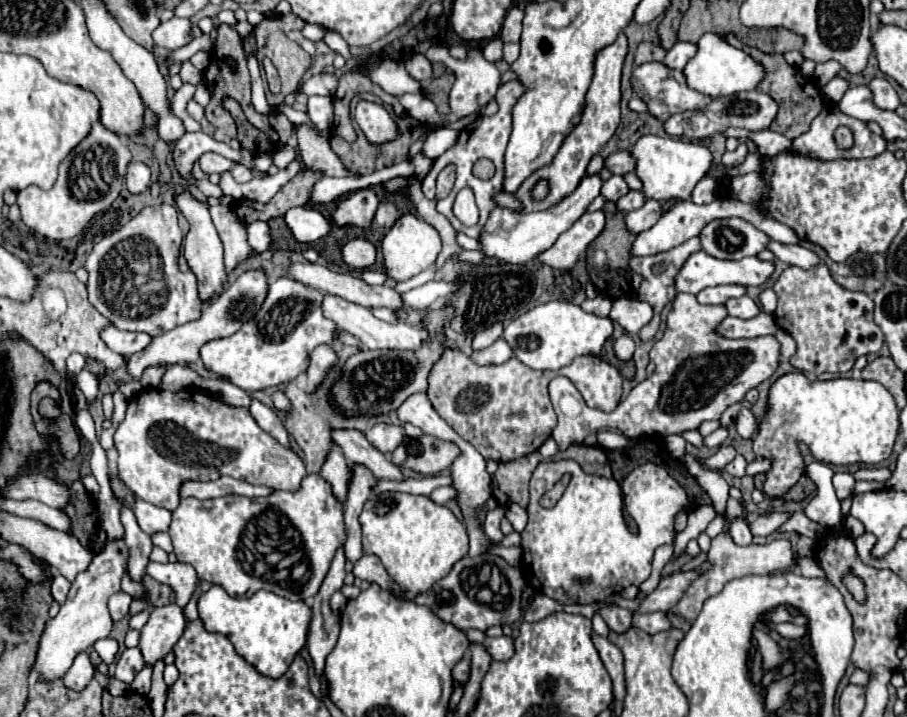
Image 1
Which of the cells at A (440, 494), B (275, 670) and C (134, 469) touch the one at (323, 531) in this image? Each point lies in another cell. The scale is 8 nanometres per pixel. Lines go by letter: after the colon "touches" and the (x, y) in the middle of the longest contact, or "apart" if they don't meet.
A: apart
B: touches (255, 592)
C: touches (292, 491)

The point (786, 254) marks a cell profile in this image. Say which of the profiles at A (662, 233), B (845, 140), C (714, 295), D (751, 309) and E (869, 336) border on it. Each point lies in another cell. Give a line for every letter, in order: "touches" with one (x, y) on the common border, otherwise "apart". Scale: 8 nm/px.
A: touches (784, 243)
B: apart
C: apart
D: apart
E: touches (805, 268)

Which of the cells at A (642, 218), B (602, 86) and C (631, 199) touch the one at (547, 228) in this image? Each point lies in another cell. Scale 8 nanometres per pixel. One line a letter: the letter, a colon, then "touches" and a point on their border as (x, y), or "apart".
A: apart
B: touches (557, 203)
C: apart

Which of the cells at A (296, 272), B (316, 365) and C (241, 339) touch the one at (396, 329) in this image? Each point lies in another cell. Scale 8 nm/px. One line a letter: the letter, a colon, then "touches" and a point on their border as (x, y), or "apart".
A: touches (347, 299)
B: apart
C: touches (324, 314)

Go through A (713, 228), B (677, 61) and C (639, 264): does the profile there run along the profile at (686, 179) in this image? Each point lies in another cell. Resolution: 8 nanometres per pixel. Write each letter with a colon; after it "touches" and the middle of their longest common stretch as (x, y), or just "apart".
A: apart
B: apart
C: apart

